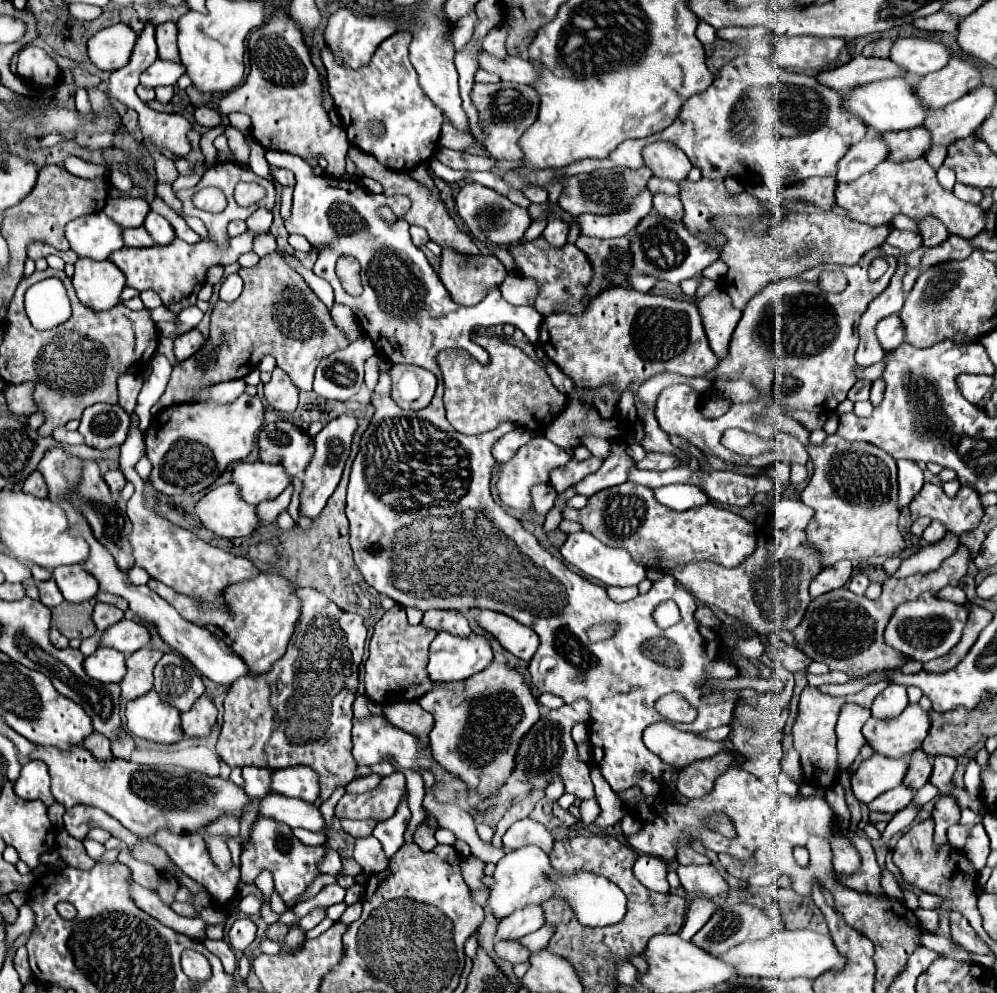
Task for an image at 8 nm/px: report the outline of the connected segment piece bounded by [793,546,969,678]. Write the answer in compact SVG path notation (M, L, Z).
M959 546L953 556L945 559L941 566L927 574L913 574L907 578L887 578L883 582L883 592L879 600L869 600L865 596L857 596L847 588L831 590L817 600L813 600L803 616L803 622L793 630L797 644L803 648L803 652L817 662L827 664L831 670L841 670L849 674L851 678L865 676L875 670L889 670L889 668L901 668L909 660L905 654L885 646L885 642L877 634L877 626L885 626L889 622L889 614L905 602L915 600L923 590L939 592L943 586L915 586L915 584L959 584L961 578L967 572L969 552L964 546Z

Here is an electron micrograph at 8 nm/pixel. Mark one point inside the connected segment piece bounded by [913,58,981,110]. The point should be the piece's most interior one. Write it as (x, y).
(938, 89)

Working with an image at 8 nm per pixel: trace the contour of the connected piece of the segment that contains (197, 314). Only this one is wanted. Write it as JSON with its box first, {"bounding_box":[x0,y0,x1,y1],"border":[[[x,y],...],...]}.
{"bounding_box":[177,306,203,334],"border":[[[187,306],[187,308],[183,308],[181,312],[179,312],[179,330],[177,330],[177,334],[181,334],[181,332],[185,332],[185,330],[181,330],[181,328],[195,328],[199,322],[201,322],[201,318],[203,318],[203,312],[197,308],[197,306]]]}

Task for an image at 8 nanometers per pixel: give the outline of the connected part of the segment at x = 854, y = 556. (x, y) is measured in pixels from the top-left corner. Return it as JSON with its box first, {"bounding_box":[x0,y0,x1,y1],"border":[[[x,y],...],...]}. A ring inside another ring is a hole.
{"bounding_box":[779,420,905,566],"border":[[[783,420],[779,430],[795,434],[807,446],[809,458],[815,466],[801,500],[815,510],[815,518],[807,526],[807,540],[821,554],[823,566],[831,566],[843,558],[861,562],[869,558],[895,556],[905,550],[905,540],[897,530],[901,514],[897,508],[897,466],[887,452],[867,442],[845,442],[837,434],[825,438],[817,448],[809,446],[809,432],[795,420]]]}

